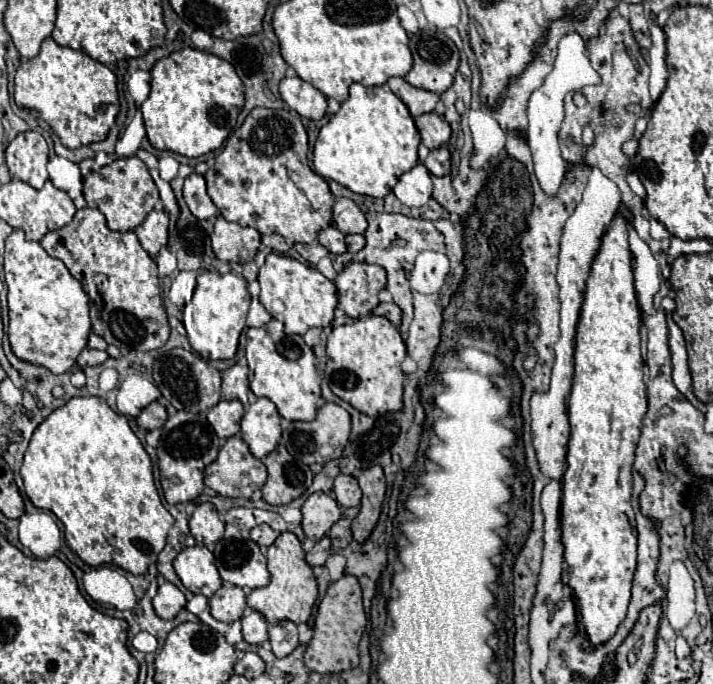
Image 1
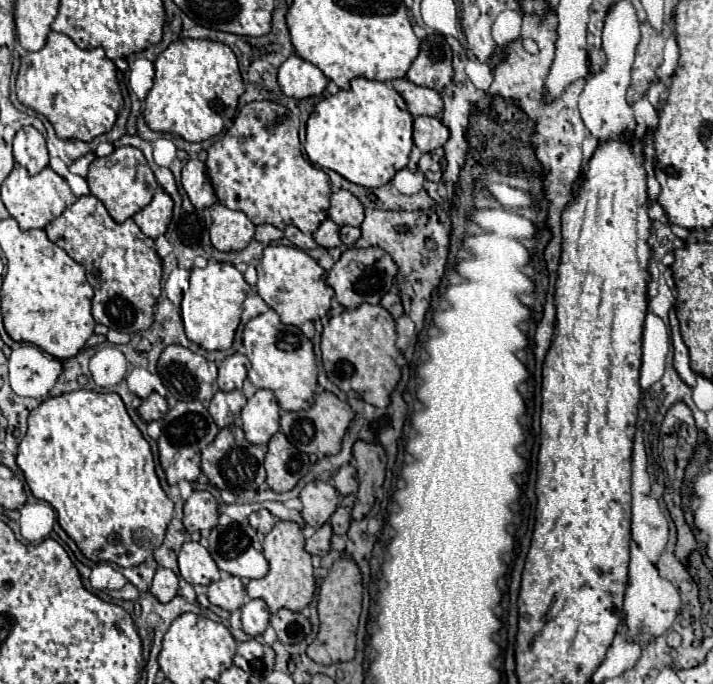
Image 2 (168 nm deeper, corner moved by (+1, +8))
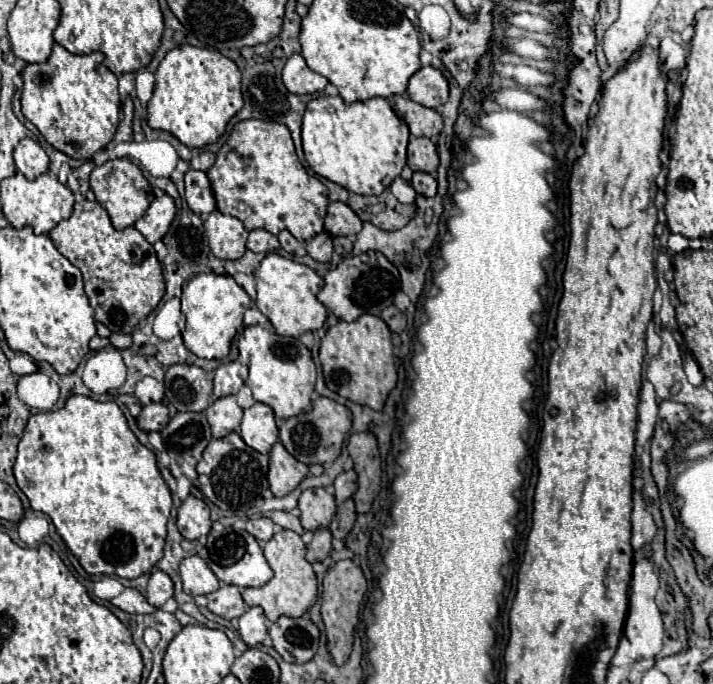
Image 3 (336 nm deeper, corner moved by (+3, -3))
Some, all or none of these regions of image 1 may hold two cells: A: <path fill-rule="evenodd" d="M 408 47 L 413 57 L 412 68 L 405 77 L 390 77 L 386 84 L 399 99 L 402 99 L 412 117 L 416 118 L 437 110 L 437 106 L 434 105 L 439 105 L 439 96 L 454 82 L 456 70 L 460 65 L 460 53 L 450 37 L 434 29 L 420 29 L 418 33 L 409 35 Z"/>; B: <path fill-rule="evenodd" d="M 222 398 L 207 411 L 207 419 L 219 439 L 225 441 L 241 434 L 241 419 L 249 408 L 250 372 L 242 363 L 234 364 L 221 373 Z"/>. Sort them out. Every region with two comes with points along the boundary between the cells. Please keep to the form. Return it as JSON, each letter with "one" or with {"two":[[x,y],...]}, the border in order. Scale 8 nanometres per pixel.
{"A":{"two":[[405,77],[412,85],[431,90],[439,95]]},"B":{"two":[[222,398],[227,400],[236,398],[245,409]]}}

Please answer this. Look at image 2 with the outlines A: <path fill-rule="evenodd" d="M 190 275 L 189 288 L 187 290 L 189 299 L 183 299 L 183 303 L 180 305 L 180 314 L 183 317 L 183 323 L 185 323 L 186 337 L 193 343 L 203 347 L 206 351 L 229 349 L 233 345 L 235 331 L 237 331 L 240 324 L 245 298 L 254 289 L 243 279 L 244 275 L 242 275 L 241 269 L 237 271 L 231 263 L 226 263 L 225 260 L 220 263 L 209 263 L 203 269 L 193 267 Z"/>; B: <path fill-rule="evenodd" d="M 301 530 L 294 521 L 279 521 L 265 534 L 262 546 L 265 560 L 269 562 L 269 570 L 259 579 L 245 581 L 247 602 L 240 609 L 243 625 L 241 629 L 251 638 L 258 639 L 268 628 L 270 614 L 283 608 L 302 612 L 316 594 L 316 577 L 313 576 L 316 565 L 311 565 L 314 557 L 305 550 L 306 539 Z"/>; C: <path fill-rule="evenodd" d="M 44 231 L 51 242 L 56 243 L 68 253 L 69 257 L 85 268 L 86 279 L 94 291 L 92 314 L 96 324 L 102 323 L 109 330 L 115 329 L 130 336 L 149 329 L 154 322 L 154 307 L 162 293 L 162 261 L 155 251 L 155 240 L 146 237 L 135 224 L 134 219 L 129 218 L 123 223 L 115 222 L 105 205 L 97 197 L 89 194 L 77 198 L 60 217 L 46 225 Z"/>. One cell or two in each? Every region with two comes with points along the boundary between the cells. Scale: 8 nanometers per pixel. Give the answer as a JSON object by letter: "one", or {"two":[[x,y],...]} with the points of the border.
{"A":"one","B":{"two":[[247,599],[250,597],[260,598],[270,613]]},"C":"one"}

